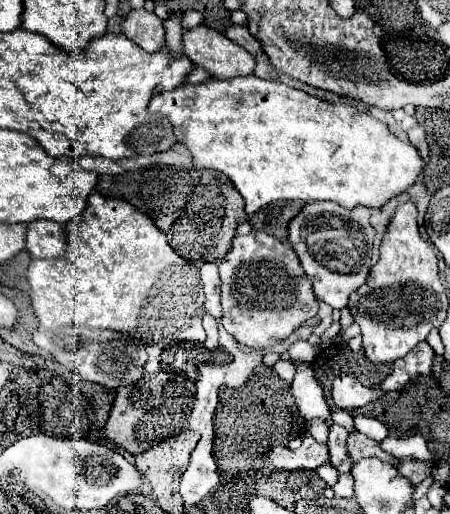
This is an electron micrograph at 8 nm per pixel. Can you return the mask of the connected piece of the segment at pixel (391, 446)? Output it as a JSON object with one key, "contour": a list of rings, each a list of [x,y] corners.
{"contour":[[[387,437],[379,445],[389,455],[395,455],[395,457],[413,457],[413,459],[431,463],[431,451],[427,449],[427,441],[421,439],[421,437],[411,437],[409,441],[399,441],[399,439]]]}

